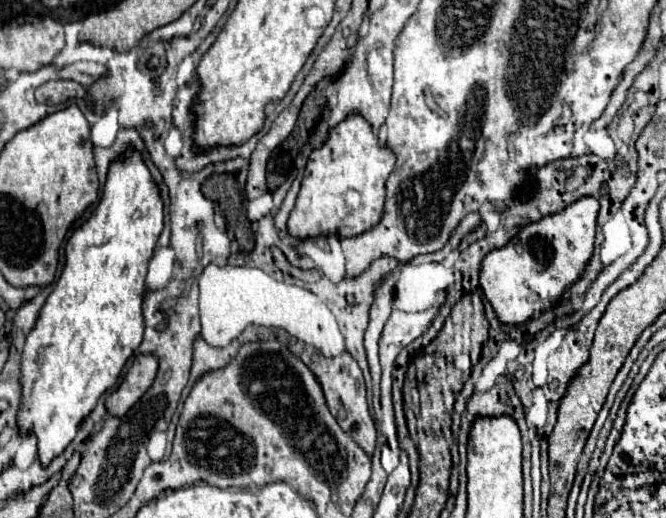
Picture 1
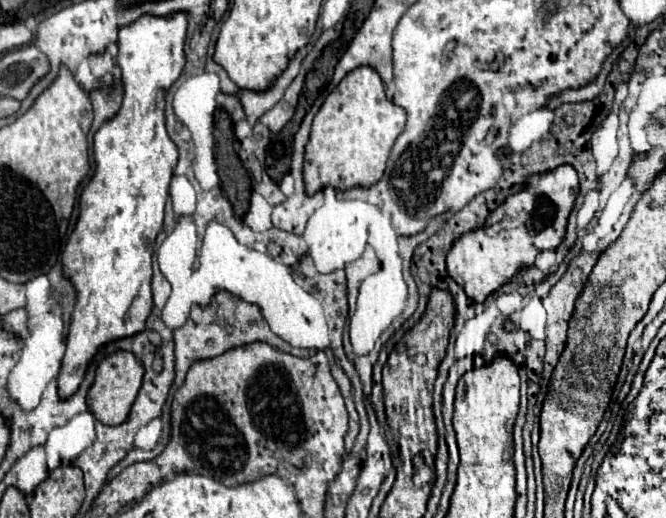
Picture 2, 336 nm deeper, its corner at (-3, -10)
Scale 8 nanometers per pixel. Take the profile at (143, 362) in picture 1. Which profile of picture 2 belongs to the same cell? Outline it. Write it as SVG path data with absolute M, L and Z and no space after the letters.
M124 350L112 352L104 360L100 360L96 368L96 378L88 390L86 406L98 422L108 426L118 426L126 420L130 406L134 404L134 398L140 390L140 384L142 384L142 362L138 362L130 352L124 352Z

